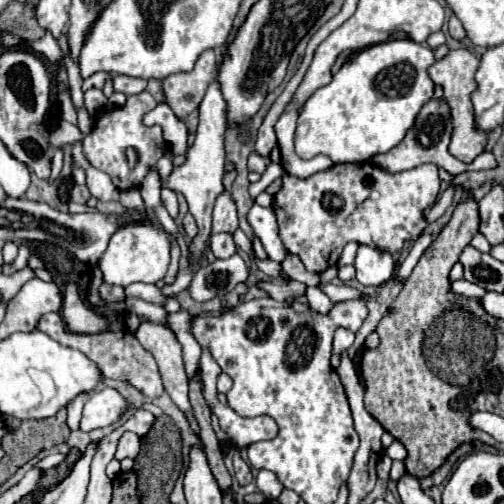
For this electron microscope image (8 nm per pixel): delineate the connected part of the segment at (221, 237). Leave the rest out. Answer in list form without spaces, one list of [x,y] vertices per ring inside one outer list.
[[[212,234],[212,240],[210,240],[210,248],[212,248],[212,254],[216,258],[230,258],[234,252],[236,252],[236,244],[232,240],[230,234]]]

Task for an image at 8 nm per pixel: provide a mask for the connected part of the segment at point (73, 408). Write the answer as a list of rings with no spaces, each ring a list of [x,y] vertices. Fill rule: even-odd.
[[[80,394],[80,396],[76,396],[76,398],[68,404],[68,426],[70,426],[72,430],[78,430],[78,424],[80,424],[80,410],[82,410],[84,402],[88,400],[88,396],[90,396],[90,394]]]

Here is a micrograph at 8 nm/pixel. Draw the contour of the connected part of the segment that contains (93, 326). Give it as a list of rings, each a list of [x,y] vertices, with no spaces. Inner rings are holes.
[[[64,282],[62,298],[62,316],[68,324],[68,330],[76,334],[98,334],[108,328],[108,318],[94,306],[82,302],[74,282]]]

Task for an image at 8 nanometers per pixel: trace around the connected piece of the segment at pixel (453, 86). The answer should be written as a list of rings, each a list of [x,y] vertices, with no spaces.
[[[454,48],[454,50],[448,50],[448,54],[440,60],[436,60],[430,68],[428,68],[428,74],[432,78],[432,82],[436,86],[442,86],[442,100],[448,104],[450,108],[450,114],[452,114],[452,142],[448,146],[450,154],[462,162],[472,162],[478,154],[484,152],[486,148],[486,142],[488,142],[488,132],[486,130],[480,130],[476,126],[476,118],[474,118],[474,110],[472,110],[472,90],[476,90],[476,80],[474,80],[474,74],[480,66],[480,60],[466,48]]]

